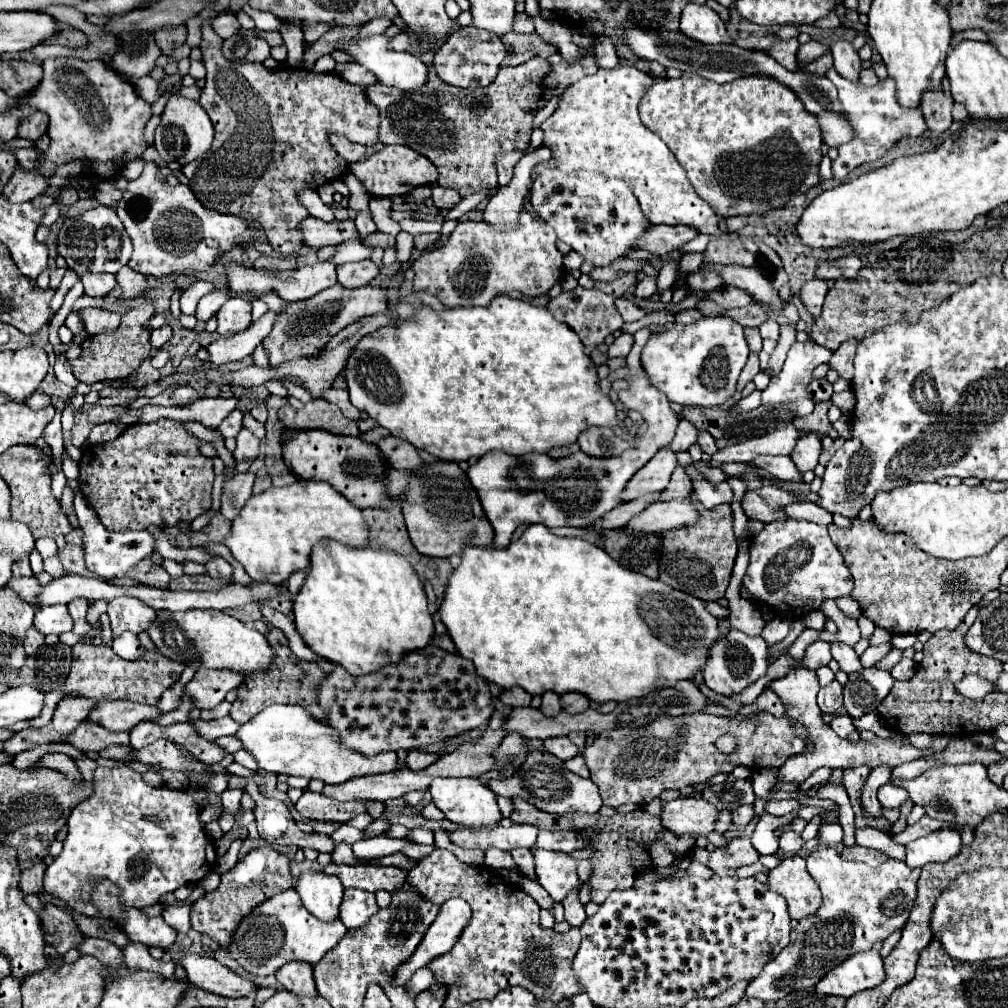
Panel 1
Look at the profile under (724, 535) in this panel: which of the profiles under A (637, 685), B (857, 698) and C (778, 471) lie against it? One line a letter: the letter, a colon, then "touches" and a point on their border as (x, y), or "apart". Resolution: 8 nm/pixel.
A: touches (682, 590)
B: apart
C: apart

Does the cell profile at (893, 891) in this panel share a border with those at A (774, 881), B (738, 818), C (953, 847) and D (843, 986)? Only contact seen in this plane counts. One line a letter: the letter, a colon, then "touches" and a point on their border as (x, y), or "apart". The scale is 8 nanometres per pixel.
A: touches (818, 886)
B: apart
C: touches (911, 866)
D: touches (841, 962)

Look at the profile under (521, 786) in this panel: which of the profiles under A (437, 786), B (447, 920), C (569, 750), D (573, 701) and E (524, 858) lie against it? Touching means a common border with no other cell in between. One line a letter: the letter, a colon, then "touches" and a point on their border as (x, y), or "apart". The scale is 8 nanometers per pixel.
A: touches (491, 789)
B: apart
C: touches (553, 755)
D: apart
E: apart

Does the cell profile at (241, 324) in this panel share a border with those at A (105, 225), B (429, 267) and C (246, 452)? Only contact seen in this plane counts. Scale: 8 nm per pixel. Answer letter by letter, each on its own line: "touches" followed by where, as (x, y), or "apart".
A: apart
B: apart
C: apart

